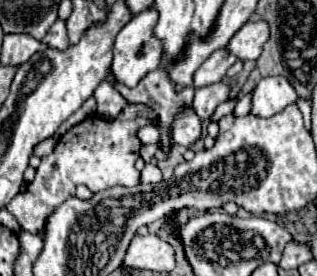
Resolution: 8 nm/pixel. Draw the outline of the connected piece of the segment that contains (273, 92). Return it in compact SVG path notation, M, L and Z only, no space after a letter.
M268 76L254 90L252 114L268 118L284 110L288 104L294 104L296 98L298 94L288 80L282 80L282 76Z

